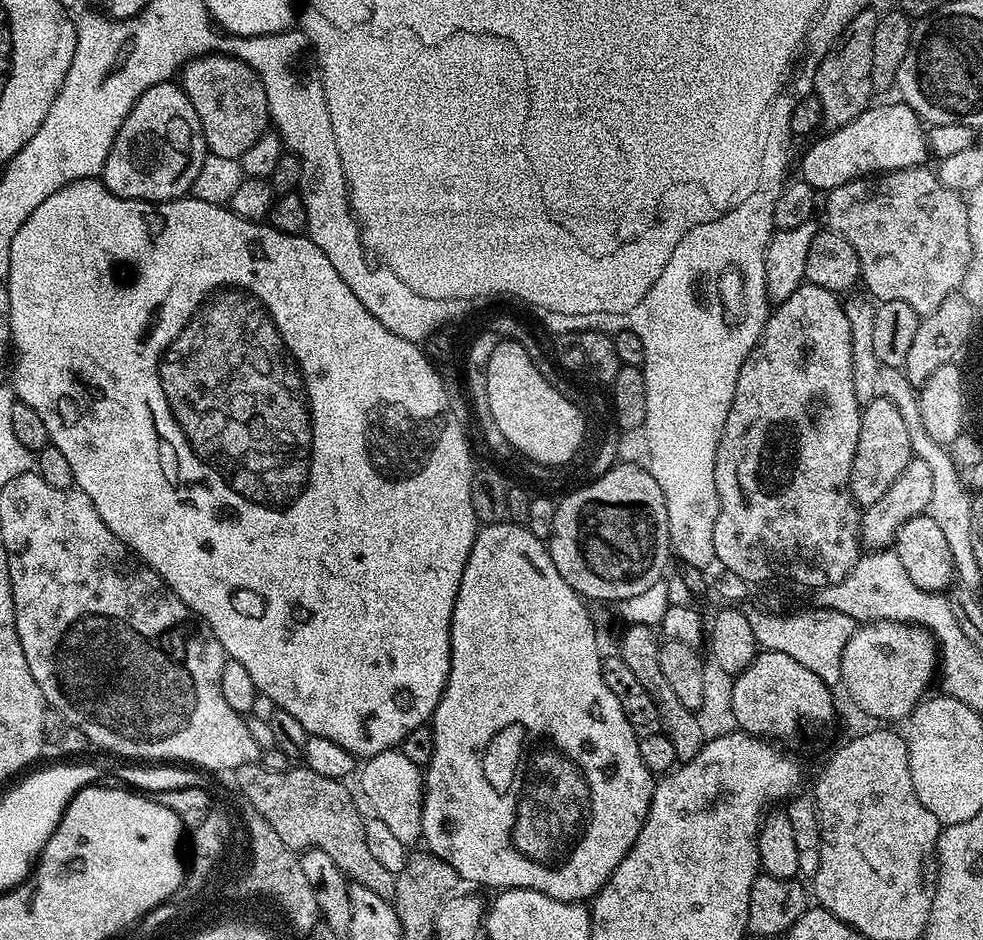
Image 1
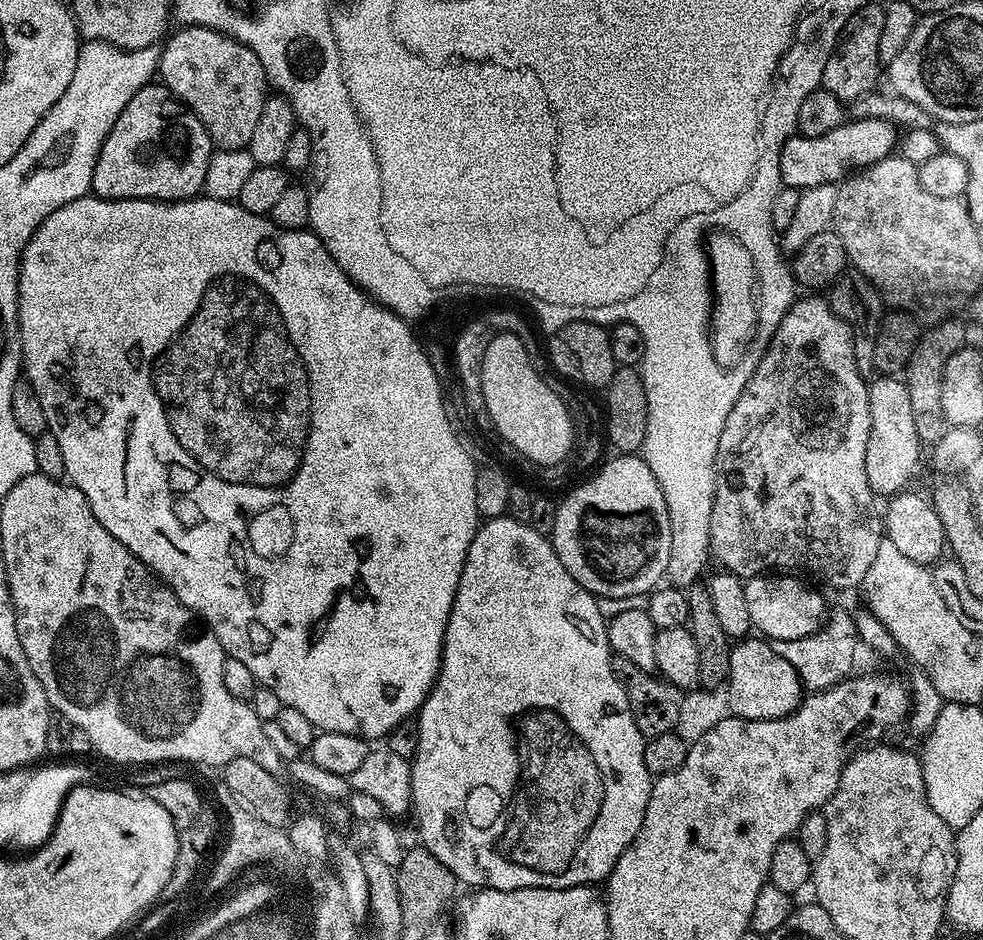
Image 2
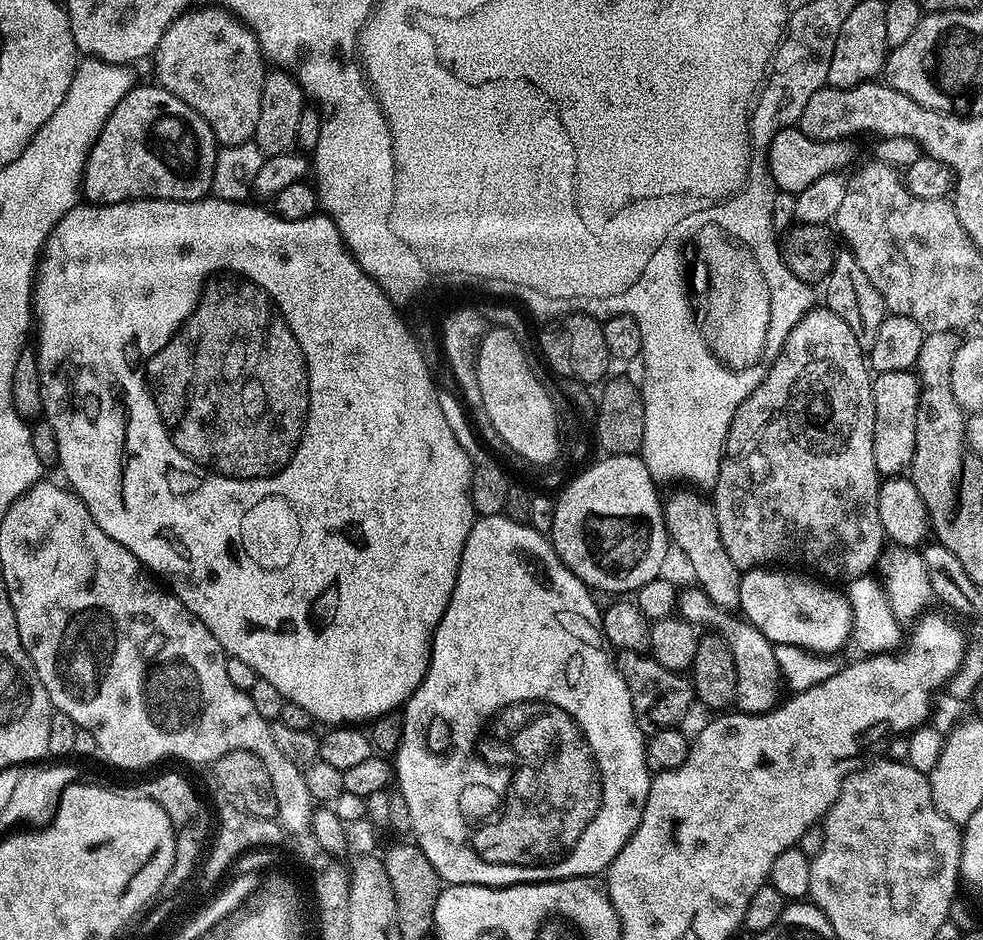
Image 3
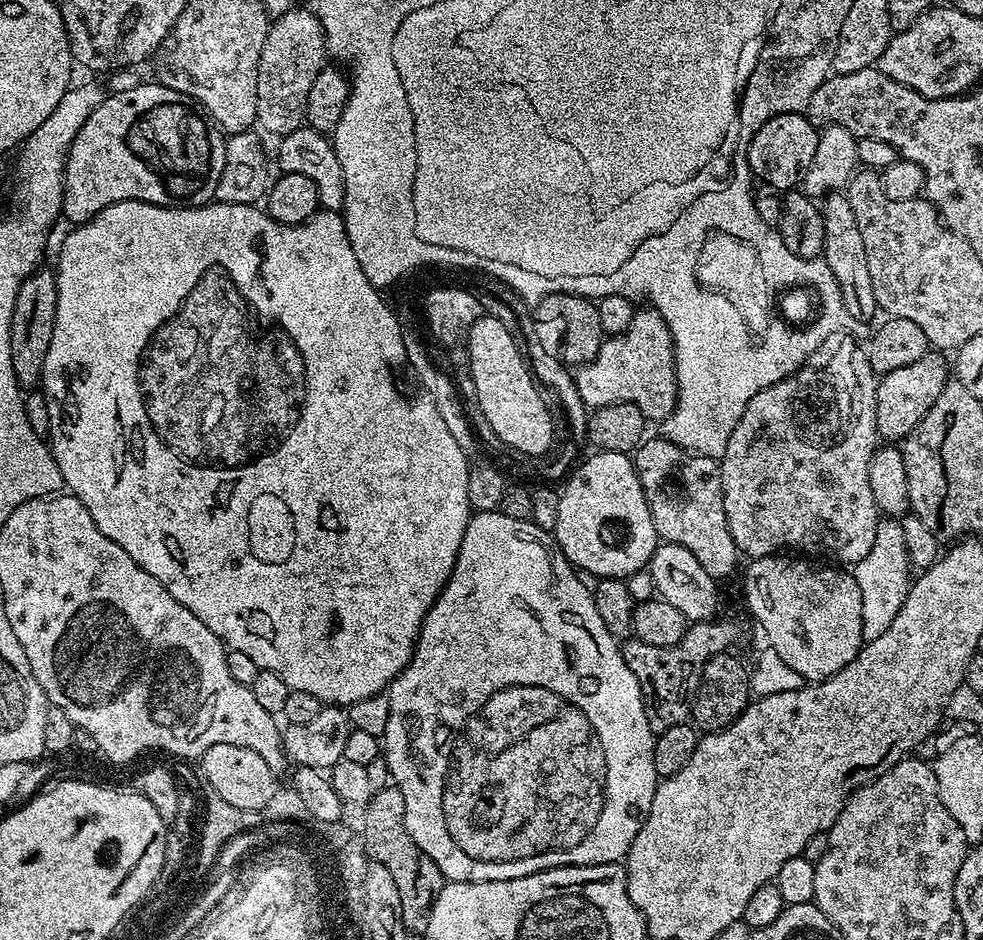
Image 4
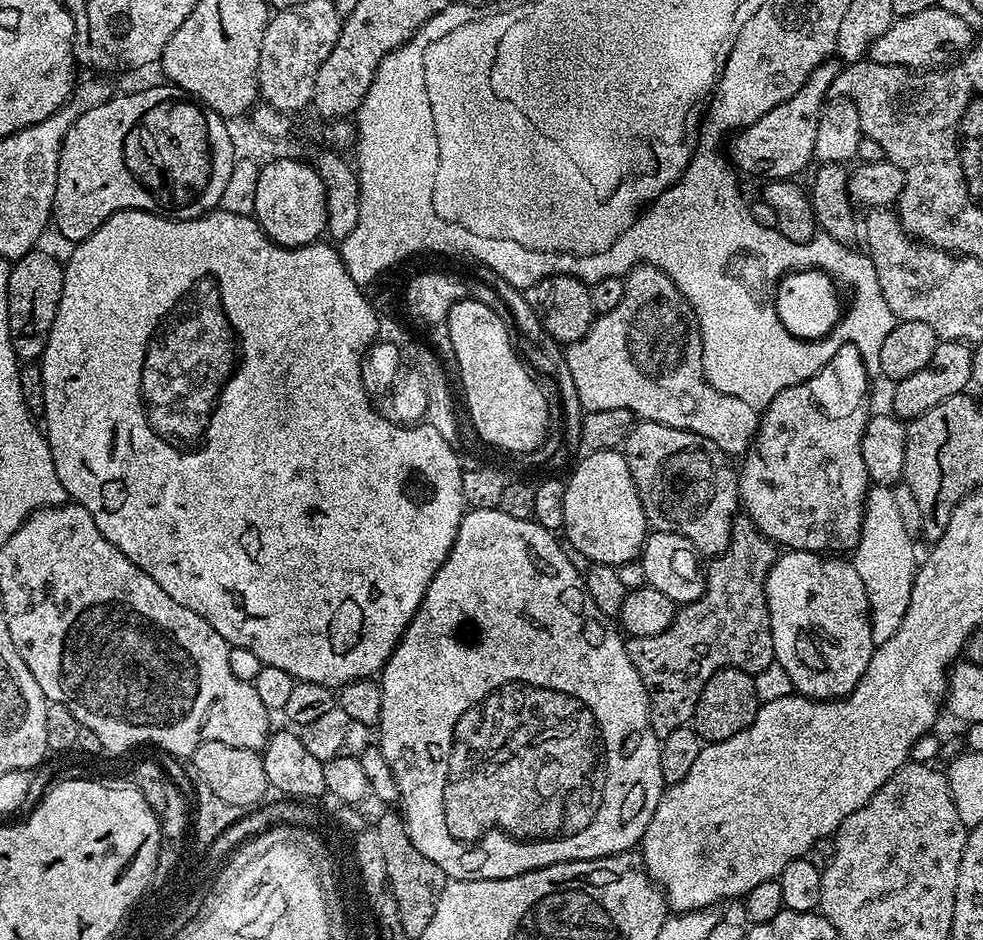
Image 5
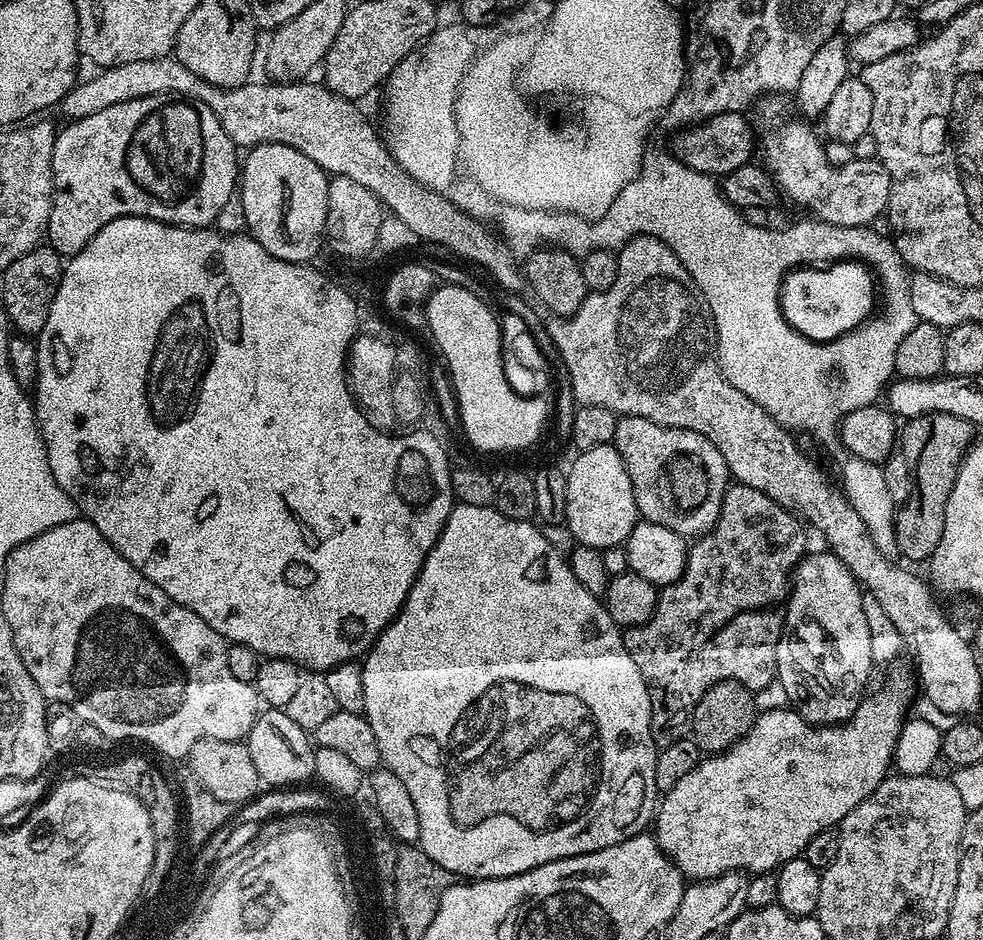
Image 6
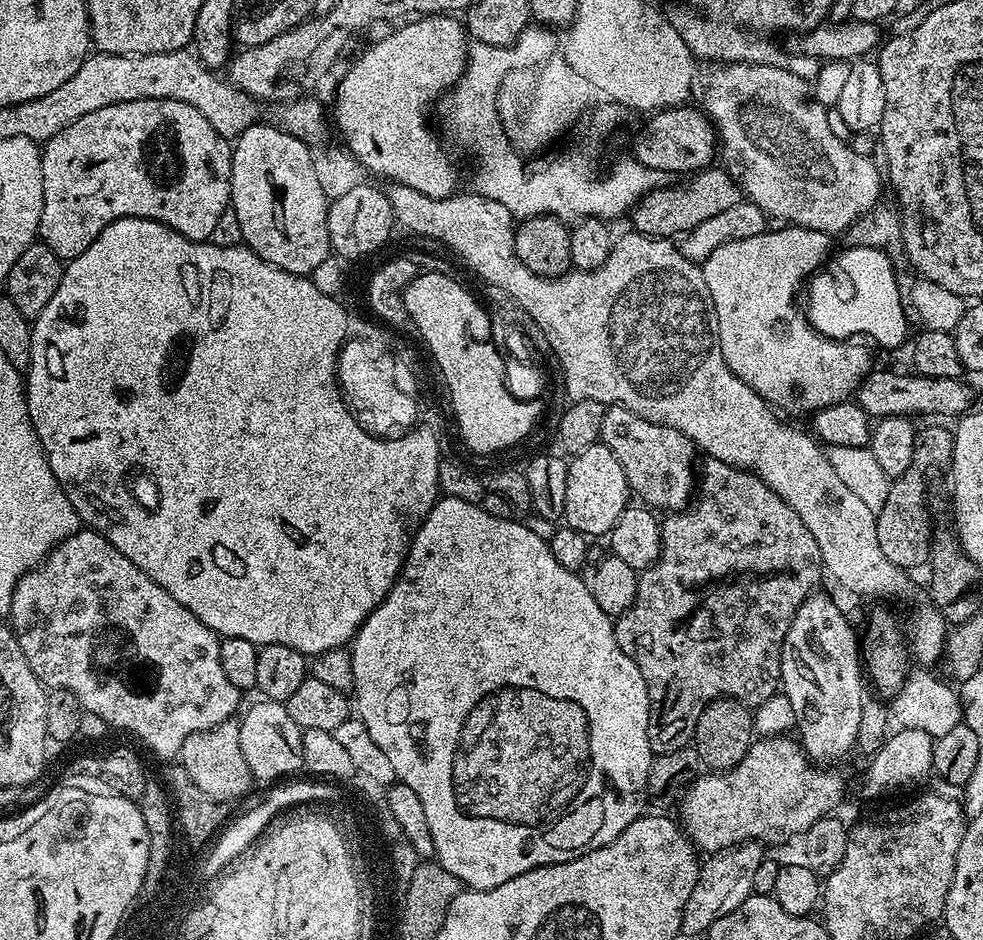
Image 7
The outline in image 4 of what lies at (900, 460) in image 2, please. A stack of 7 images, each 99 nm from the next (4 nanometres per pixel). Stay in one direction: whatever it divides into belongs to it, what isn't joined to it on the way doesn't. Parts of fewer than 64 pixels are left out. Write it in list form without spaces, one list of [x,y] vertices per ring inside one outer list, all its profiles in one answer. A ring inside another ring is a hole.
[[[930,350],[918,362],[890,370],[890,374],[879,377],[876,382],[876,434],[884,442],[903,442],[926,418],[930,406],[938,402],[944,385],[950,379],[950,364],[943,360],[941,353]]]

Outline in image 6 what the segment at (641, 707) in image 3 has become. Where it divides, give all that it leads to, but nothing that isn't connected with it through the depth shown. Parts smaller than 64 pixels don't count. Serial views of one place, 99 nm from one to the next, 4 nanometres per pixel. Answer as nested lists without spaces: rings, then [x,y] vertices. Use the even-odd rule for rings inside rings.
[[[739,482],[733,483],[724,495],[722,510],[718,514],[715,528],[691,541],[688,549],[688,561],[680,579],[675,580],[673,584],[663,585],[659,589],[656,597],[656,609],[647,622],[629,628],[623,633],[624,649],[628,651],[630,658],[634,658],[634,666],[638,666],[638,670],[648,687],[650,706],[652,707],[652,737],[657,749],[665,748],[681,740],[694,714],[694,706],[698,706],[698,698],[702,698],[702,694],[706,694],[706,690],[710,690],[710,686],[714,686],[718,681],[737,680],[745,684],[755,694],[776,679],[778,642],[784,633],[784,609],[789,595],[790,577],[810,548],[808,547],[808,536],[804,533],[803,527],[805,528],[805,525],[789,509],[782,507],[778,502],[774,502],[766,494],[762,494],[762,490],[754,490],[754,486],[746,486]]]

